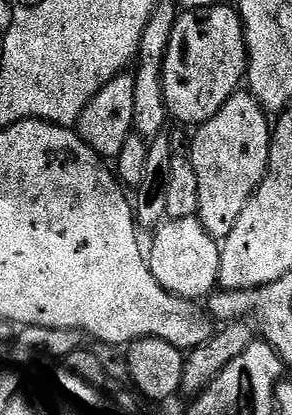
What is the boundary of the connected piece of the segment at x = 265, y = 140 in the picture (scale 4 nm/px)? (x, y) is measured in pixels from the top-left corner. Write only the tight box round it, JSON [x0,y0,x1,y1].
[191,89,271,241]

